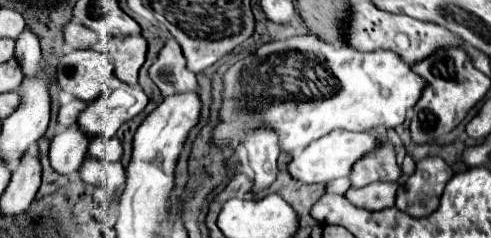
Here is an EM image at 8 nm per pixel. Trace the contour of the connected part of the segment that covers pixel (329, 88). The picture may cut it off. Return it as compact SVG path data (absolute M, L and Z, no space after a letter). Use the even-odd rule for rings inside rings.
M314 33L296 35L284 41L272 41L260 45L250 51L246 57L238 59L224 73L224 89L222 89L222 105L220 105L220 123L210 139L214 147L236 147L244 143L246 131L256 127L274 129L280 135L280 151L294 155L300 153L306 145L334 129L346 131L386 131L390 127L398 127L408 107L414 107L422 95L426 81L412 73L410 65L406 65L392 51L374 51L374 53L358 53L344 45L328 43Z

